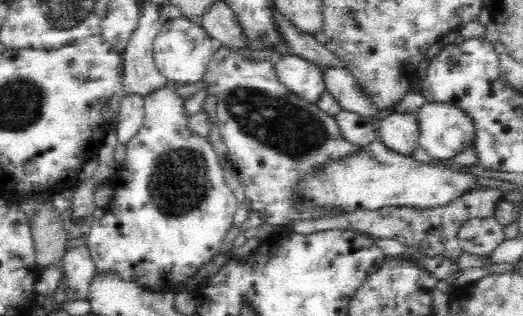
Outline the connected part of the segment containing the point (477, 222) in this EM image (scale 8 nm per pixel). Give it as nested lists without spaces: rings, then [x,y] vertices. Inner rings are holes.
[[[493,216],[489,218],[476,218],[465,222],[465,238],[461,238],[464,252],[475,255],[481,260],[486,258],[497,244],[505,240],[505,228]],[[463,240],[469,240],[468,250]]]

